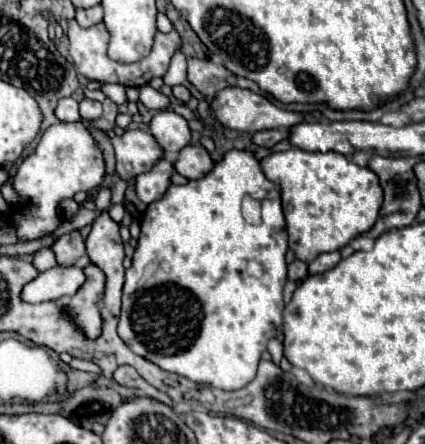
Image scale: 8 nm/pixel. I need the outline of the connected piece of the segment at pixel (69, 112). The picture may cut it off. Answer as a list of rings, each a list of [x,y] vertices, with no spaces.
[[[61,98],[57,108],[55,108],[55,116],[61,122],[77,122],[77,120],[81,120],[77,100],[73,100],[73,98]]]

